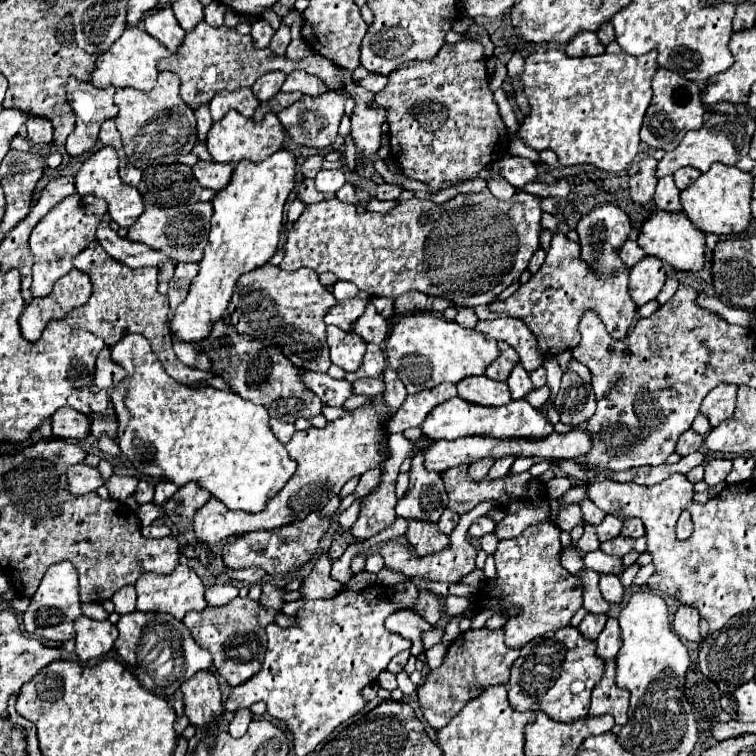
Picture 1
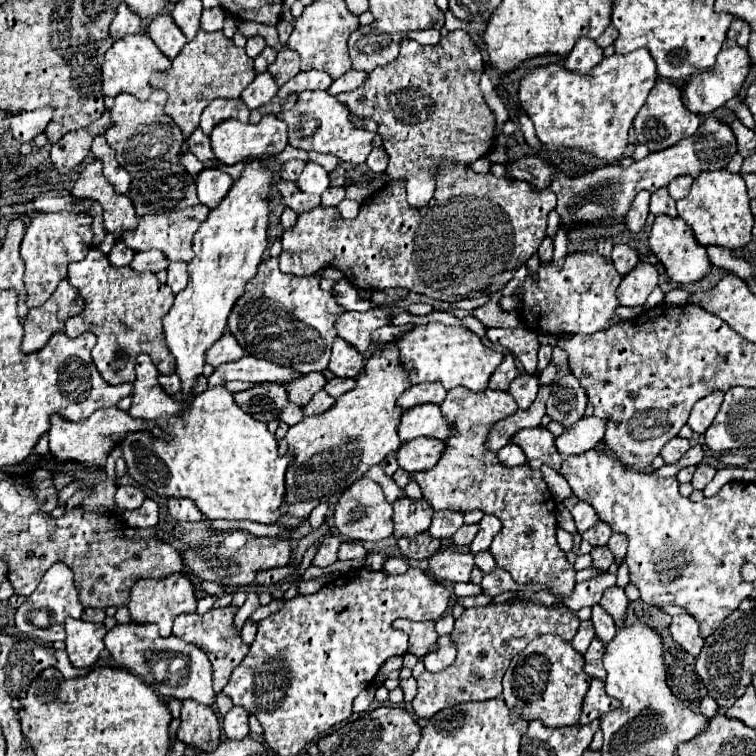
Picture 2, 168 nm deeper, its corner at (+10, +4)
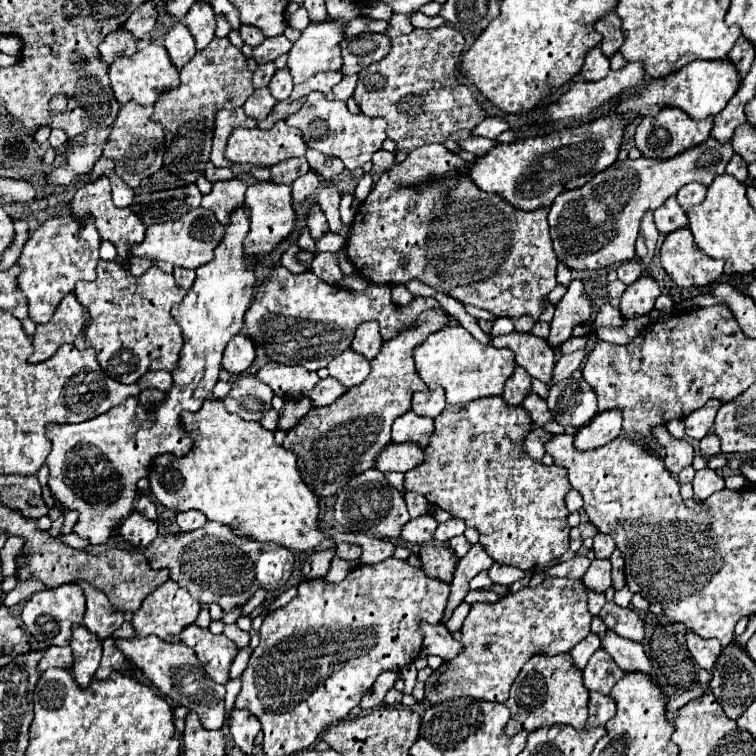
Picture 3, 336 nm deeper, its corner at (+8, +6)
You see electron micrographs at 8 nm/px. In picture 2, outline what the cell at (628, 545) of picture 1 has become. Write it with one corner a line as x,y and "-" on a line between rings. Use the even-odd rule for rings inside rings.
593,546
591,550
591,558
593,558
593,568
607,572
607,568
615,562
613,560
613,552
609,552
609,546

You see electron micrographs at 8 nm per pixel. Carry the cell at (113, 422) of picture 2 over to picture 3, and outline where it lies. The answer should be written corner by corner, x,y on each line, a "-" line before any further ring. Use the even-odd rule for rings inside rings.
239,208
231,214
225,236
215,248
215,260
197,268
195,284
189,288
185,300
171,310
183,330
185,344
179,364
171,372
171,390
151,410
153,420
149,410
141,408
135,396
83,424
47,424
47,438
53,444
47,458
51,496
65,510
79,514
73,532
93,546
107,544
111,536
117,534
119,522
135,508
135,498
139,496
137,482
149,476
155,458
161,454
185,456
193,446
193,438
181,422
181,412
197,412
211,396
219,380
223,350
227,342
241,332
243,316
253,296
255,268
243,248
243,240
249,234
247,214
247,208

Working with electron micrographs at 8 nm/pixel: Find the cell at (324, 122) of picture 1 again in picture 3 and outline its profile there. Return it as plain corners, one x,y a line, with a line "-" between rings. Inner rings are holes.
311,92
303,108
291,114
285,120
289,126
295,126
303,132
303,138
309,148
319,150
325,156
341,158
347,170
363,166
371,156
381,150
387,140
387,122
383,118
369,118
365,114
351,114
343,102
329,102
321,92

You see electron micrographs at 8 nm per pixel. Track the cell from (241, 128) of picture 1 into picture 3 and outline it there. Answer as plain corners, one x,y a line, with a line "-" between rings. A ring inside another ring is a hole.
283,120
277,122
271,130
261,130
261,128
237,128
233,130
229,142
227,142
227,150
225,150
225,158
237,164
255,164
255,166
275,166
287,158
297,158
297,156
305,156
307,152
307,144
303,142
303,136
299,130
287,126

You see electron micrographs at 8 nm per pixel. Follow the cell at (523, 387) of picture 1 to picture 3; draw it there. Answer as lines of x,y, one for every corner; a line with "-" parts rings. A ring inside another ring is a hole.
529,394
529,396
523,400
521,406
529,412
529,416
531,416
533,422
535,422
535,426
545,426
547,422
555,422
553,414
551,414
549,408
547,408
547,402
545,402
543,398
539,398
537,394

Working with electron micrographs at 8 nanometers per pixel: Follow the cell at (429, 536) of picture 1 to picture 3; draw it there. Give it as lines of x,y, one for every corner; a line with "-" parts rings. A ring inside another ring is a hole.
425,544
419,548
419,558
421,558
421,568
425,570
425,574
429,578
443,580
443,582
451,584
457,558
455,558
455,554
451,554
449,548

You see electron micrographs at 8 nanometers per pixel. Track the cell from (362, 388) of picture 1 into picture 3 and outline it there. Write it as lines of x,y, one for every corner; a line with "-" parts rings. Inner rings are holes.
325,378
325,380
317,382
317,386
311,390
311,394
307,398
313,402
313,406
327,406
327,404
335,402
343,392
345,392
345,388
339,382
335,382
333,378

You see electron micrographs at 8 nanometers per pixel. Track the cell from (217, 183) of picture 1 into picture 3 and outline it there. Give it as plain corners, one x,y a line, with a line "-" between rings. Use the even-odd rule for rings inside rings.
241,180
215,182
211,194
203,196
201,206
211,210
221,224
227,224
231,210
245,208
245,190
247,190
247,184

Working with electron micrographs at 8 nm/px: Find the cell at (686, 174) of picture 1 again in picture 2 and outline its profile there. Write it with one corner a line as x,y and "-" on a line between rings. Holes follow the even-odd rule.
677,176
677,180
673,180
673,184
669,184
669,194
671,198
679,200
679,198
685,198
689,194
689,188
691,188
691,182
693,178
691,176

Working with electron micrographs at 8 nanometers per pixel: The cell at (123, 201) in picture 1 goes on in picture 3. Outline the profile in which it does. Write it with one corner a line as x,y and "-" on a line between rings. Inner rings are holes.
105,176
99,178
97,182
87,182
83,188
79,188
77,194
73,196
73,200
69,202
69,210
71,210
71,216
75,216
75,218
91,216
95,220
95,226
97,226
101,238
109,240
117,248
119,260
123,264
129,262
131,246
143,242
143,238
145,238
145,226
143,226
143,222
129,208
115,208
113,206
111,184
109,184
109,180

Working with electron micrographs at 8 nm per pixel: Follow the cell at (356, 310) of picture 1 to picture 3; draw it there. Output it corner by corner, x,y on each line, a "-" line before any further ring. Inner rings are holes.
371,320
371,322
363,322
359,326
359,330
355,332
351,350
363,354
367,360
373,360
379,354
381,344
383,344
383,338
379,334
379,324

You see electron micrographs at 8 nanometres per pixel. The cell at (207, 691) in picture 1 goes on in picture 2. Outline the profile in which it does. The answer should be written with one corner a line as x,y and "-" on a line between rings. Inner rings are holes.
183,700
181,726
177,738
185,744
195,744
205,752
211,752
221,742
221,724
211,706
193,700

